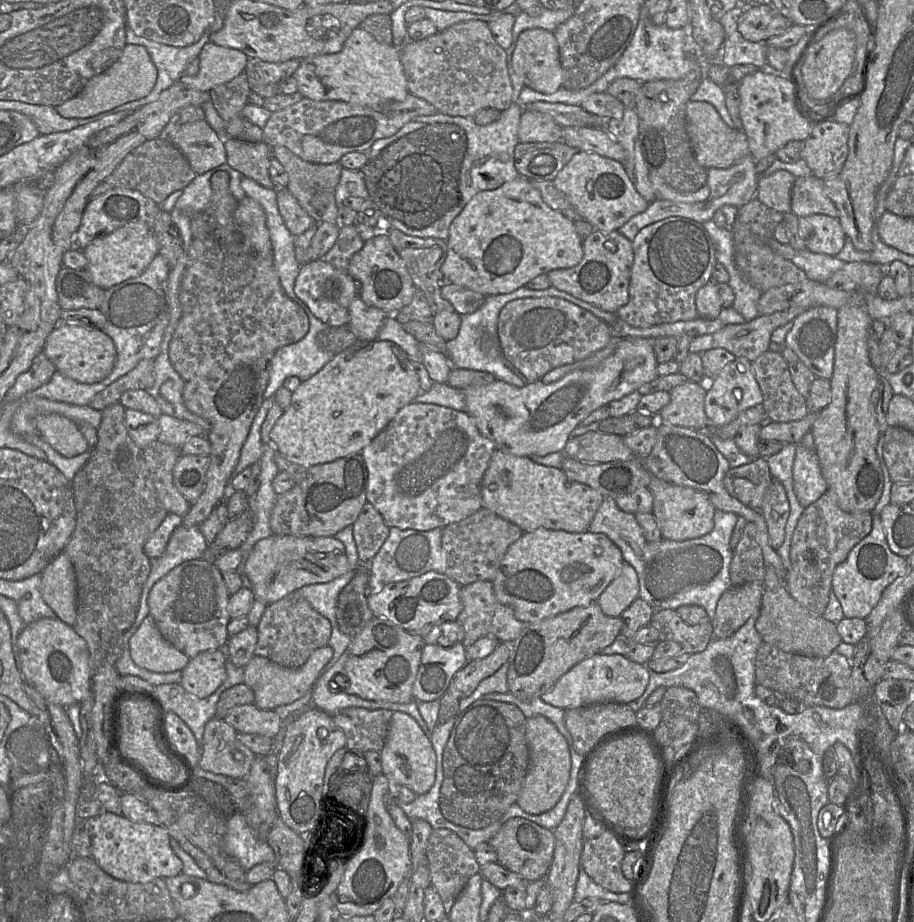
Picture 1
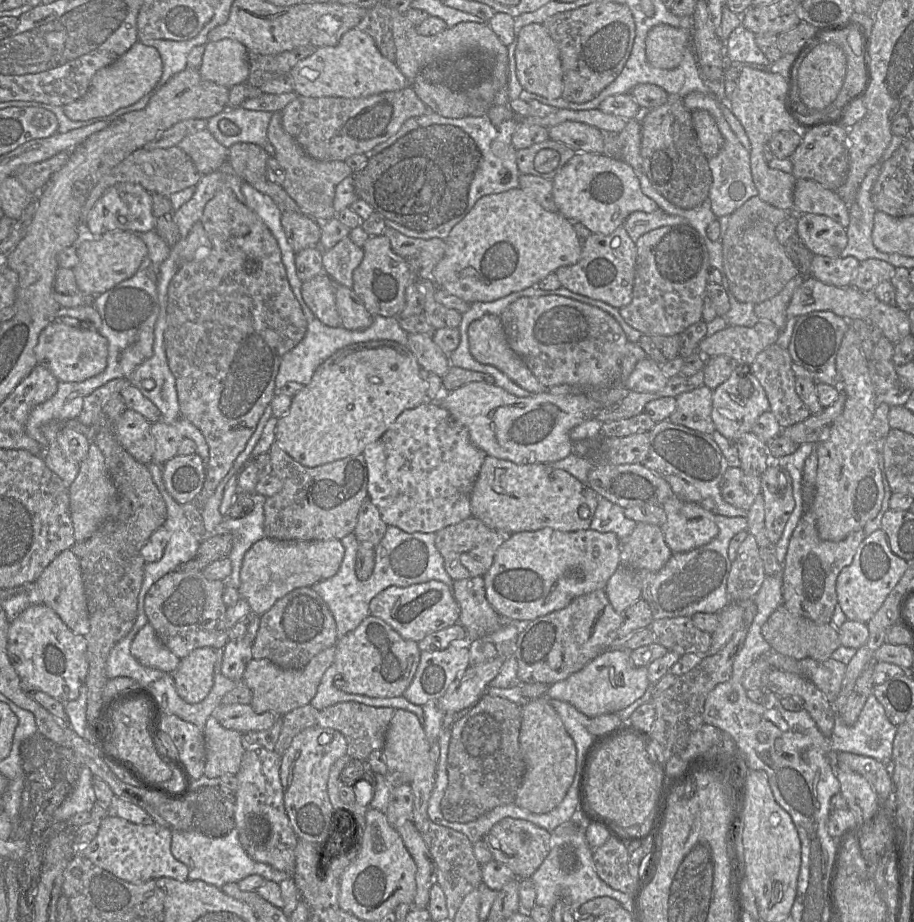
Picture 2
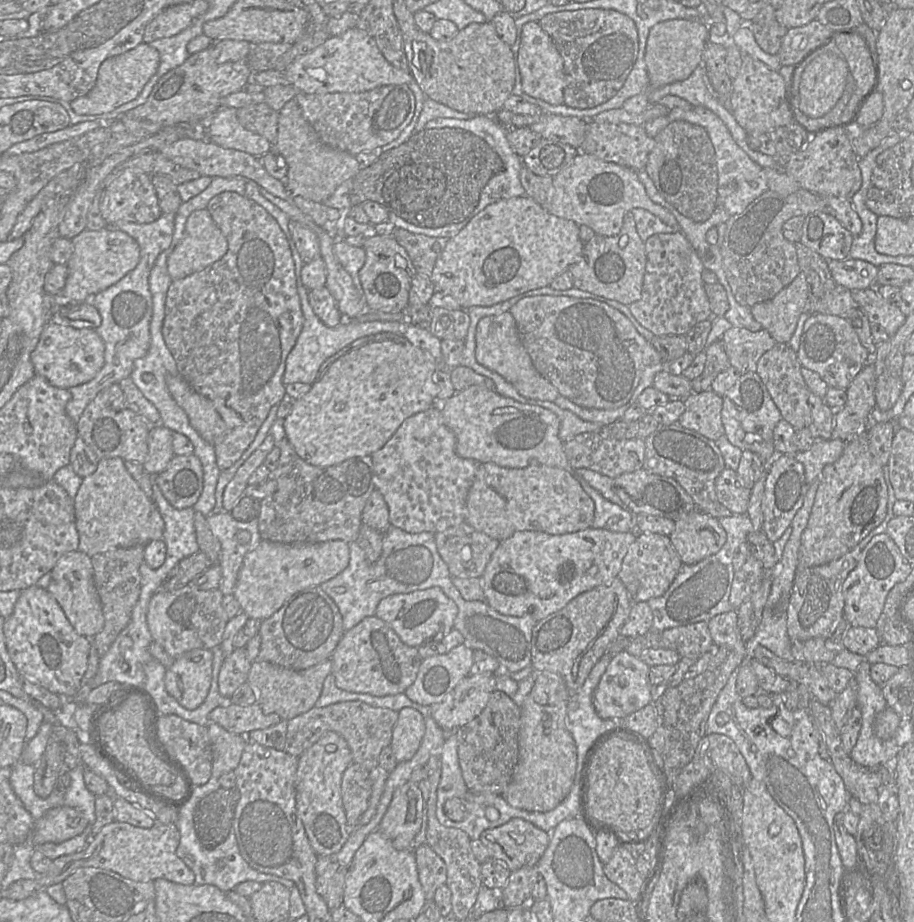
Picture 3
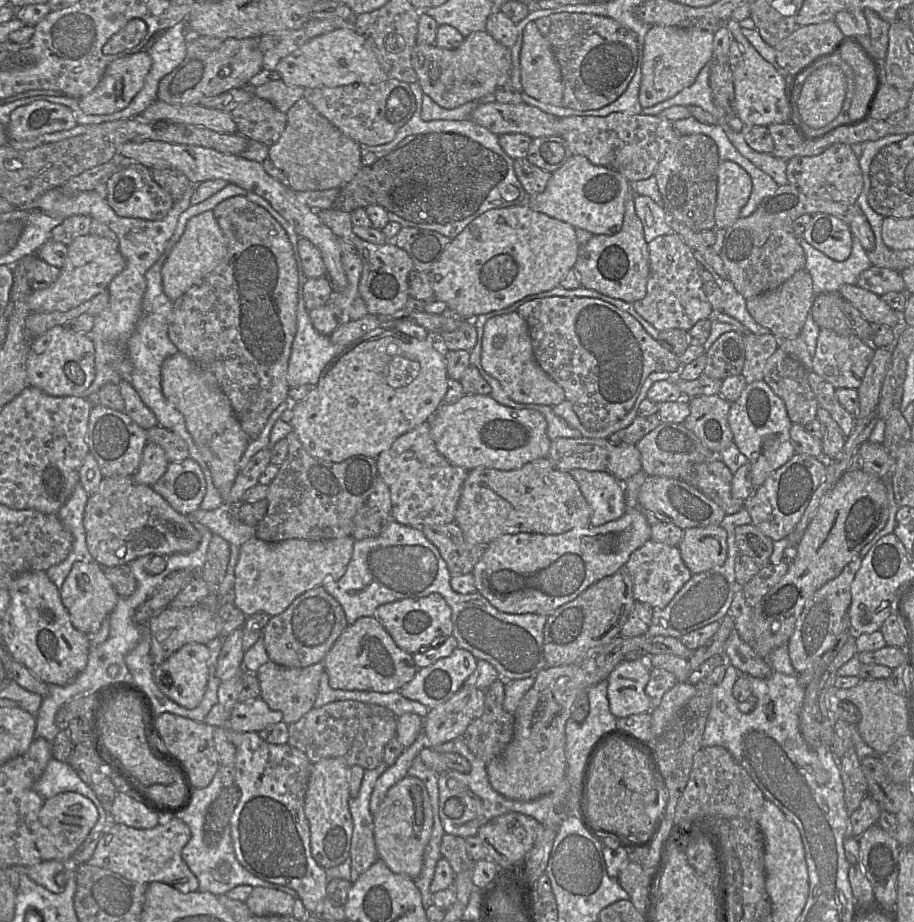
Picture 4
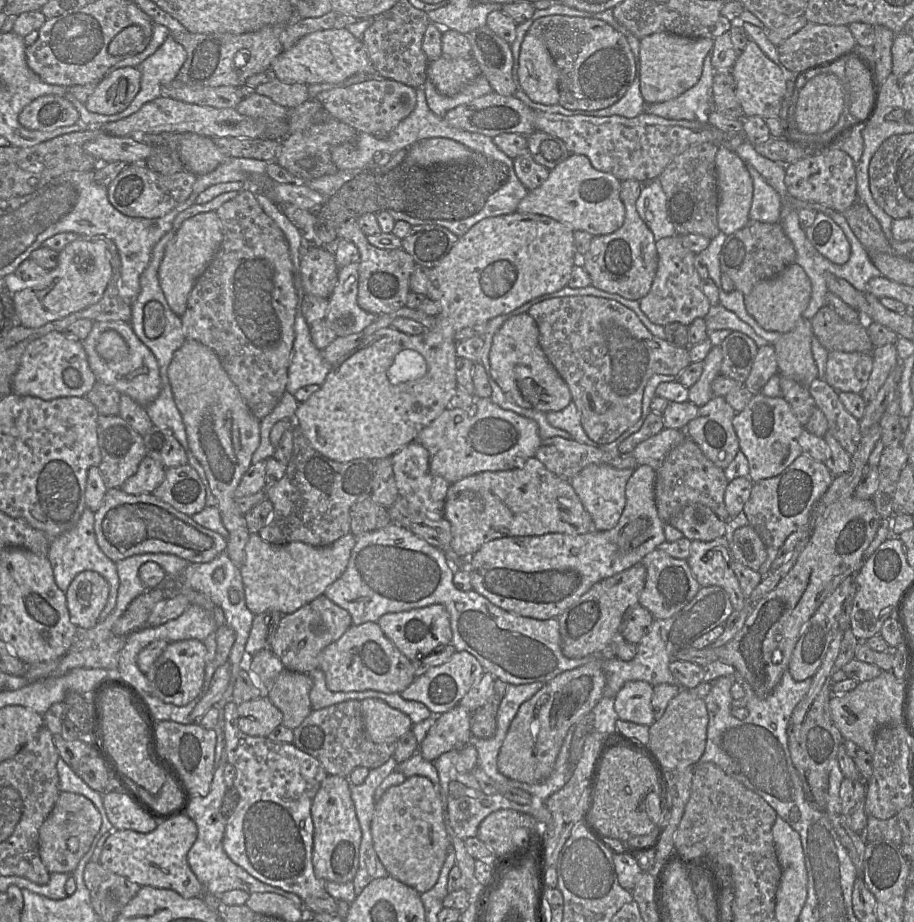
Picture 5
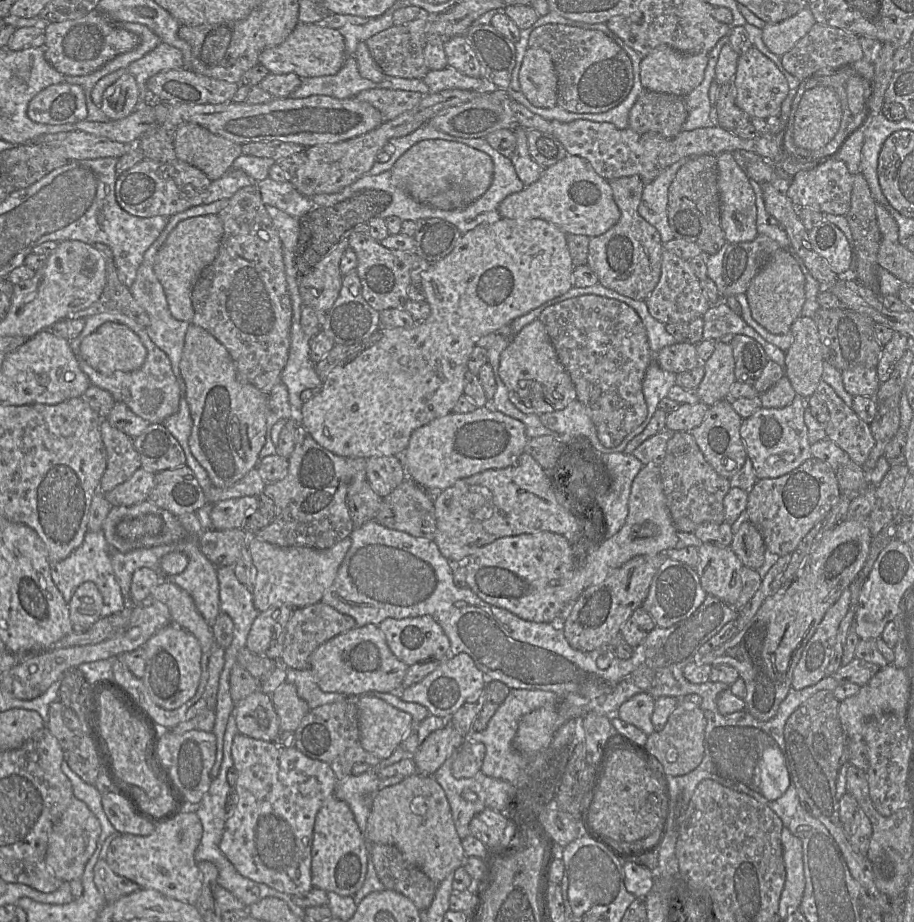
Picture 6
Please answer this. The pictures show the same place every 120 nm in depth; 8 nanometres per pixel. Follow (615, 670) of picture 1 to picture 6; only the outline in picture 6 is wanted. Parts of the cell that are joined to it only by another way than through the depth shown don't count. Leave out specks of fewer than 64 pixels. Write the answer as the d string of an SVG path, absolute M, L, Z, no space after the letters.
M638 693L624 702L615 716L650 735L655 731L651 721L654 704L655 699L651 695Z

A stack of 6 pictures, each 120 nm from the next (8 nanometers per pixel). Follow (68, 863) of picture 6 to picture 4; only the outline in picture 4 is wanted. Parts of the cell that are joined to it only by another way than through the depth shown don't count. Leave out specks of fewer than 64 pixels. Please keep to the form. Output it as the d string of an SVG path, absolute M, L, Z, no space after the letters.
M62 792L44 800L36 822L35 840L36 849L42 860L69 859L85 841L98 817L99 814L93 802L79 793Z

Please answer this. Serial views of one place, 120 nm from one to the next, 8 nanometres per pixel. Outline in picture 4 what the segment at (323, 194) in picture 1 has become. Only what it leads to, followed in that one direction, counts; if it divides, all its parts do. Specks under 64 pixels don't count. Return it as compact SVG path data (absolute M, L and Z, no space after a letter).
M304 97L287 112L285 130L279 140L269 146L268 158L283 169L286 183L295 192L341 188L362 167L362 149L323 117Z

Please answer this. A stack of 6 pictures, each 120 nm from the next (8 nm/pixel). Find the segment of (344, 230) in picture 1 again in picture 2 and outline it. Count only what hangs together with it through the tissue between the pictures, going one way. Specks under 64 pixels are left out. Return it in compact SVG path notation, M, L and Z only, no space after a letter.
M349 236L342 238L328 250L323 250L322 263L326 273L335 284L352 288L352 274L363 258L363 248L351 241Z

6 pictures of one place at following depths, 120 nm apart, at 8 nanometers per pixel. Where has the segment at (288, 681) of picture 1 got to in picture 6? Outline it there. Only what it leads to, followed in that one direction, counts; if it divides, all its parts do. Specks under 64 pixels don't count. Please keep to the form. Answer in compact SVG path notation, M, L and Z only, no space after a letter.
M287 681L271 694L271 700L279 716L281 731L295 732L310 711L308 704L298 696L296 687Z

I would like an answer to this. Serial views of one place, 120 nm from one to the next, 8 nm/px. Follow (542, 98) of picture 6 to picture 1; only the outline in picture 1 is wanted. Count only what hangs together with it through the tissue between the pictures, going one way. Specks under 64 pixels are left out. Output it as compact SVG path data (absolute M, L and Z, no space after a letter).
M532 28L521 32L512 54L512 67L524 86L544 94L552 94L562 87L563 70L560 62L558 42L545 29Z

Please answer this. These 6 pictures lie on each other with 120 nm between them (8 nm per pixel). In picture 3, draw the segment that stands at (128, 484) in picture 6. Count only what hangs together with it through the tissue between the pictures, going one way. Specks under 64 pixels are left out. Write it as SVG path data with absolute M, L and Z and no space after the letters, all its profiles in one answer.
M161 424L151 425L148 435L148 457L142 465L153 478L165 470L174 457L172 434L172 430Z

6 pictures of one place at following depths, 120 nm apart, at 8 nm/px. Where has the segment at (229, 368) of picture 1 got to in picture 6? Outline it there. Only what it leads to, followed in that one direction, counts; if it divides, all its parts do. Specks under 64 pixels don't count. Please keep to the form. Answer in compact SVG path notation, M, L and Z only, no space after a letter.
M255 184L237 191L218 216L223 226L219 251L215 260L202 271L193 288L191 299L194 316L191 324L205 329L227 349L239 381L249 383L269 396L273 387L282 383L281 373L290 350L292 304L282 243Z

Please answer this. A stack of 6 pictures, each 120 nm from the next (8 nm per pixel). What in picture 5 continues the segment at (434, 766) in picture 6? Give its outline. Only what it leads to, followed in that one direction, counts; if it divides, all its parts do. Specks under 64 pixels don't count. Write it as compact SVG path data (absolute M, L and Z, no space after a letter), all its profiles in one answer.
M457 705L434 717L433 725L419 745L422 757L433 762L441 754L468 744L472 715L466 708Z

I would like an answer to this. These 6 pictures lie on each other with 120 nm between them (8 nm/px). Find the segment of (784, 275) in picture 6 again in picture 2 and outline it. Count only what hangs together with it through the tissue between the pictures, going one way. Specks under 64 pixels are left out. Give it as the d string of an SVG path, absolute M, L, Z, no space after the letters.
M798 275L790 280L783 290L773 298L756 304L754 312L760 320L771 321L779 330L783 330L788 320L787 307L794 291L805 277Z

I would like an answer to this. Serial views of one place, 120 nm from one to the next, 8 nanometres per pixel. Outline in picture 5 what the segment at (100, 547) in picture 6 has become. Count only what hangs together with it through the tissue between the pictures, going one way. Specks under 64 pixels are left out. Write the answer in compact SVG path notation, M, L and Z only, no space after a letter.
M86 507L84 509L80 519L72 529L51 539L47 558L51 564L54 581L57 587L64 593L75 576L80 572L94 571L100 574L109 584L109 596L98 618L98 622L103 622L113 612L116 606L119 588L117 567L116 563L110 560L97 544L94 532L94 513L89 508Z

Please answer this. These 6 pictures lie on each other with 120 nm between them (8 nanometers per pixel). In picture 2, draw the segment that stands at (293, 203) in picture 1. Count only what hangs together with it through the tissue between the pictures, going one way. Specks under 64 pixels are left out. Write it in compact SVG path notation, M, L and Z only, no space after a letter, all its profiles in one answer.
M283 211L281 224L295 252L319 245L321 222L302 213Z

